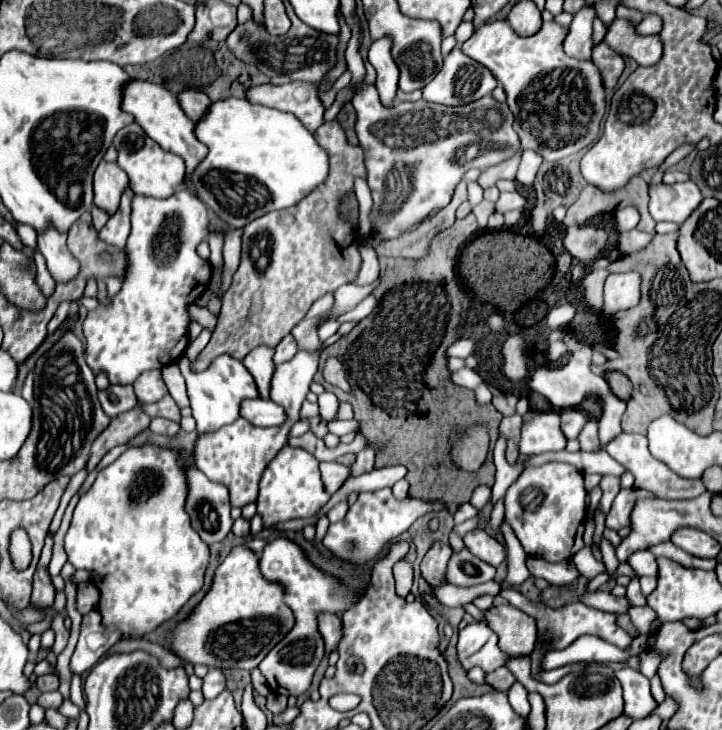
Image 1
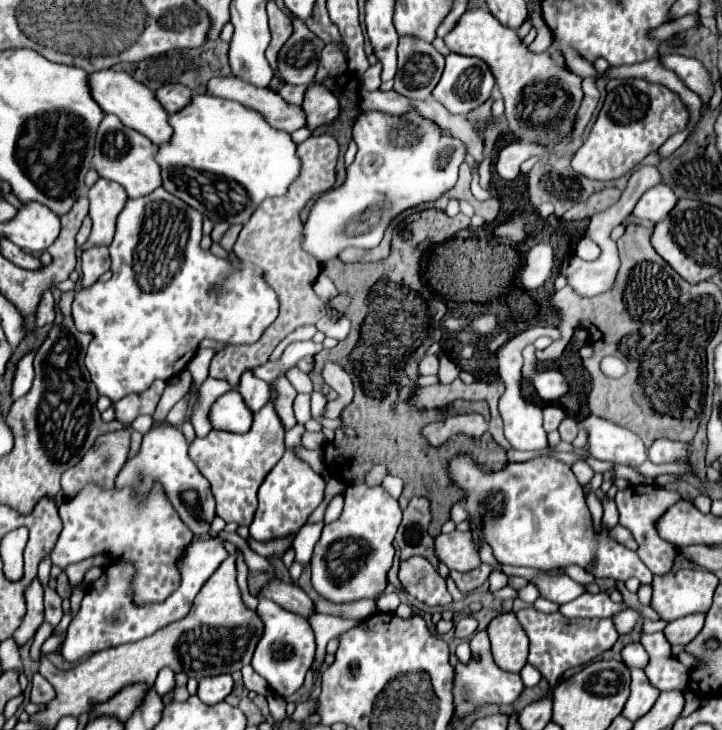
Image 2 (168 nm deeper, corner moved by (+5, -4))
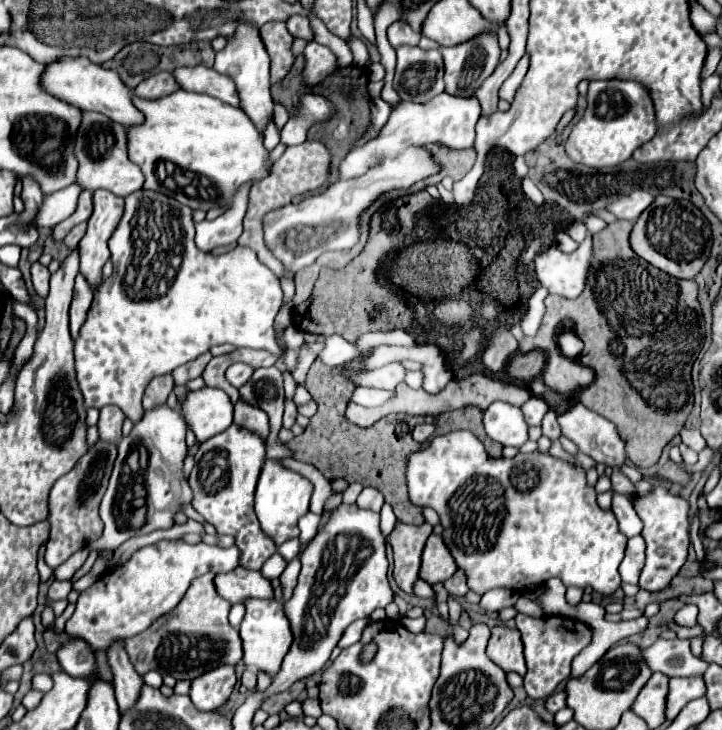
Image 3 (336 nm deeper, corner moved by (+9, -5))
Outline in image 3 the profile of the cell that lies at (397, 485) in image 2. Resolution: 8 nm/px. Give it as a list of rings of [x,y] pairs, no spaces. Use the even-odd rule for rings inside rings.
[[[383,504],[381,508],[381,530],[383,534],[387,536],[391,530],[393,530],[393,524],[395,524],[395,514],[393,514],[393,508],[389,504]]]

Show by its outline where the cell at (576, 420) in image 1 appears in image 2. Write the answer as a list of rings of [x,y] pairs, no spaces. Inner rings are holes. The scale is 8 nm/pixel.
[[[545,405],[543,407],[543,427],[545,431],[555,431],[557,425],[561,423],[561,419],[565,419],[565,411],[559,405]]]

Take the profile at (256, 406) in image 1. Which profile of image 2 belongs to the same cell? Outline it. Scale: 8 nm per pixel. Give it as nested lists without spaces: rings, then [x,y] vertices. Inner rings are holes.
[[[229,391],[221,395],[209,409],[209,423],[213,429],[219,431],[245,433],[249,431],[251,421],[253,413],[249,413],[249,409],[245,407],[239,391]]]

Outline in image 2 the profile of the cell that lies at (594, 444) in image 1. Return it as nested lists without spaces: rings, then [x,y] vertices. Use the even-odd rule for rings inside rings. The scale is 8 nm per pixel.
[[[565,417],[563,421],[561,421],[561,425],[559,425],[559,435],[561,435],[561,441],[567,441],[567,443],[571,443],[575,437],[577,437],[577,423],[575,423],[575,419],[573,417]]]

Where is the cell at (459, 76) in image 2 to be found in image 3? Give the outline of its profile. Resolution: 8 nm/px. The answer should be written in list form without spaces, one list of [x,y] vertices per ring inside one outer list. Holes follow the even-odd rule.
[[[481,34],[465,44],[441,48],[445,60],[445,92],[469,98],[485,78],[499,66],[499,44],[495,34]]]

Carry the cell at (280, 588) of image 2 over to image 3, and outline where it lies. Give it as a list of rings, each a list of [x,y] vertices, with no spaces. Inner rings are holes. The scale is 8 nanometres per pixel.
[[[241,566],[229,574],[217,574],[215,586],[217,592],[231,604],[245,602],[249,598],[261,598],[261,600],[275,598],[271,580],[267,580],[259,570],[245,570]]]

